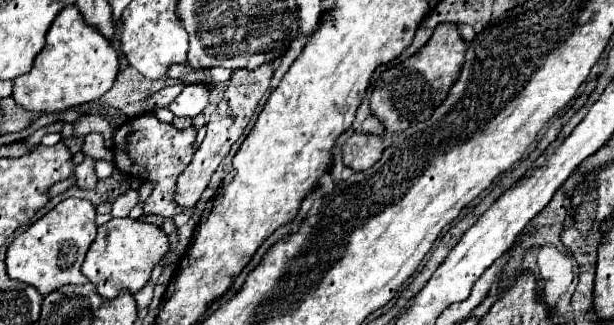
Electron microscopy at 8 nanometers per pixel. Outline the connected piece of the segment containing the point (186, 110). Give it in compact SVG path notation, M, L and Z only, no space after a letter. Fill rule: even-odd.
M185 87L177 99L169 105L169 111L175 113L177 117L195 117L199 115L209 99L209 89L207 87Z

